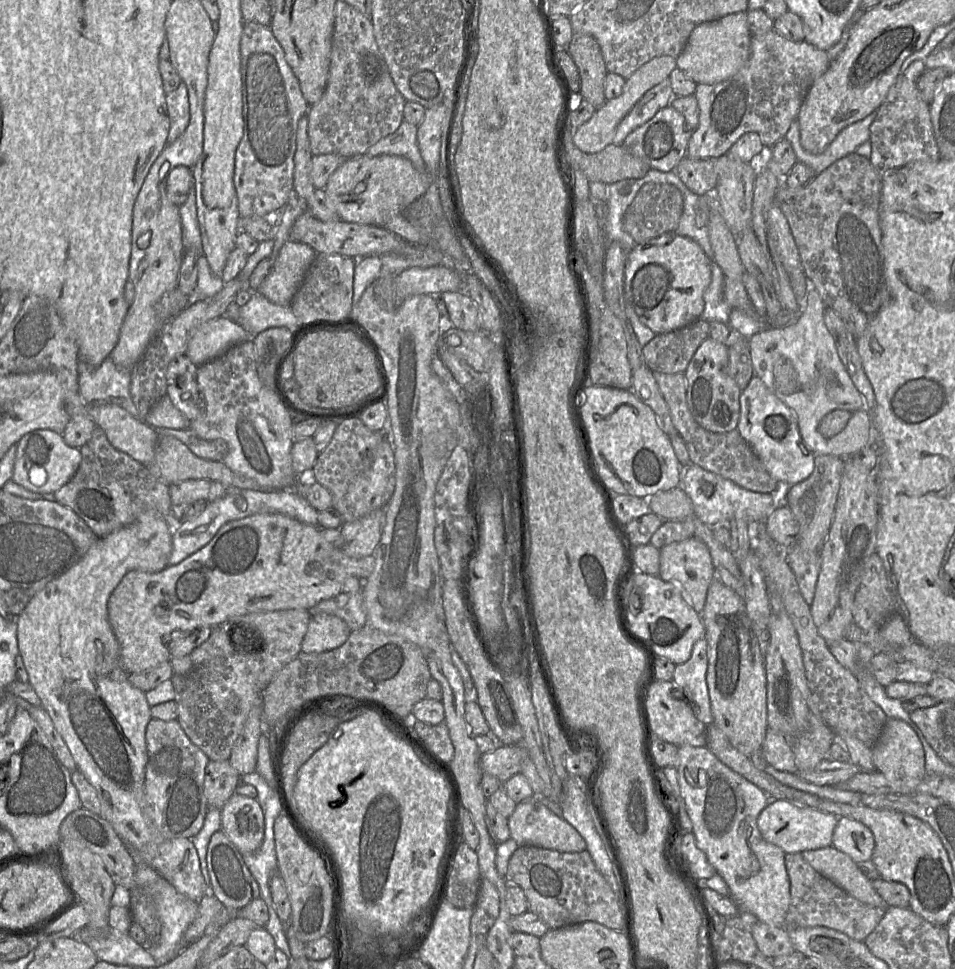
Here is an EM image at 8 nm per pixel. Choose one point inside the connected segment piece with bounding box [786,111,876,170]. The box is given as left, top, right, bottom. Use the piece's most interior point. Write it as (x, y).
(846, 142)

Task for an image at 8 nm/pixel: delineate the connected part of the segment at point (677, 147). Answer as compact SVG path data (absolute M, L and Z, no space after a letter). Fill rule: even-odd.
M668 105L659 110L648 122L631 132L622 146L645 161L650 169L670 172L675 171L679 162L686 157L692 133L686 125L684 116Z

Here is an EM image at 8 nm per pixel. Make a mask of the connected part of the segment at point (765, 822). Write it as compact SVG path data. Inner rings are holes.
M775 800L760 813L757 826L767 842L780 847L786 854L802 853L831 846L838 819L832 813L797 806L787 800Z

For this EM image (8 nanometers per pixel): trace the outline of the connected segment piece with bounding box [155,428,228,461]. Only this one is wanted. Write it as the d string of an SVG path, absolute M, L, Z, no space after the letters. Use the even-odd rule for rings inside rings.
M158 428L155 429L159 436L167 435L177 438L185 444L190 451L196 456L212 460L222 461L227 454L227 444L222 440L209 441L199 437L190 428L188 429L170 429Z

